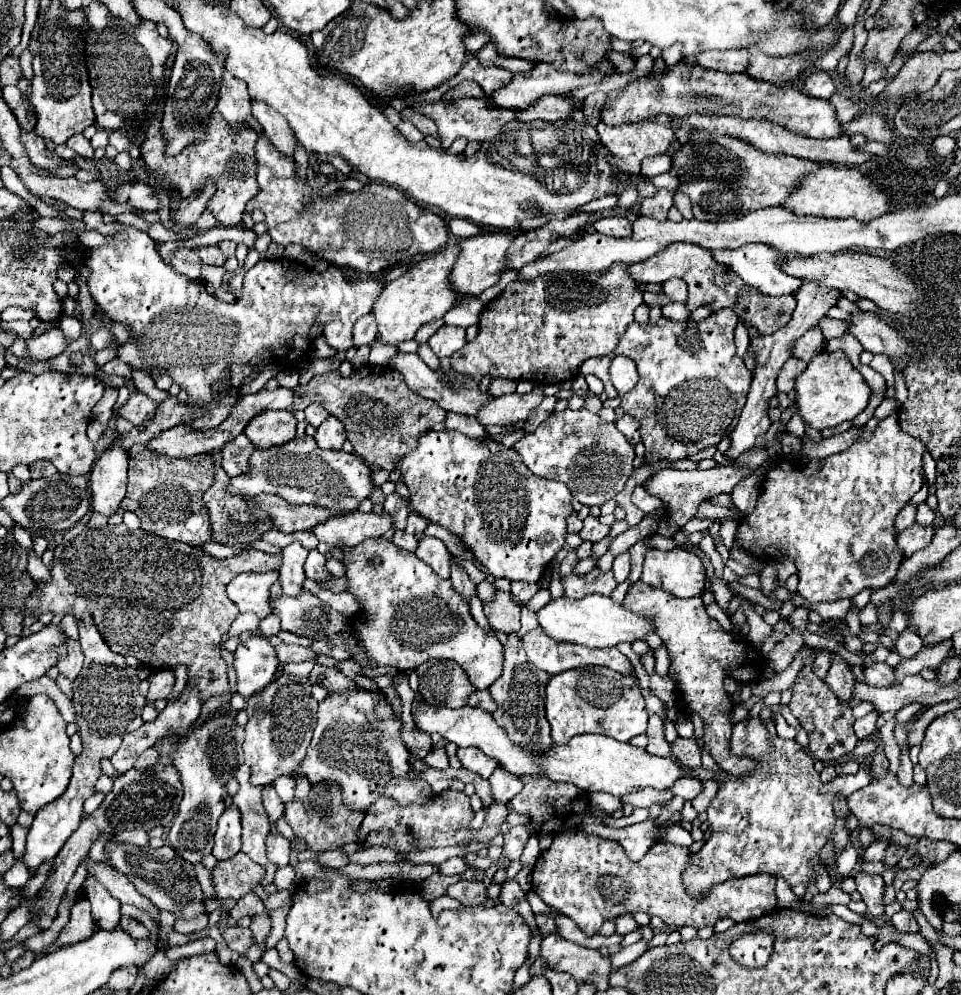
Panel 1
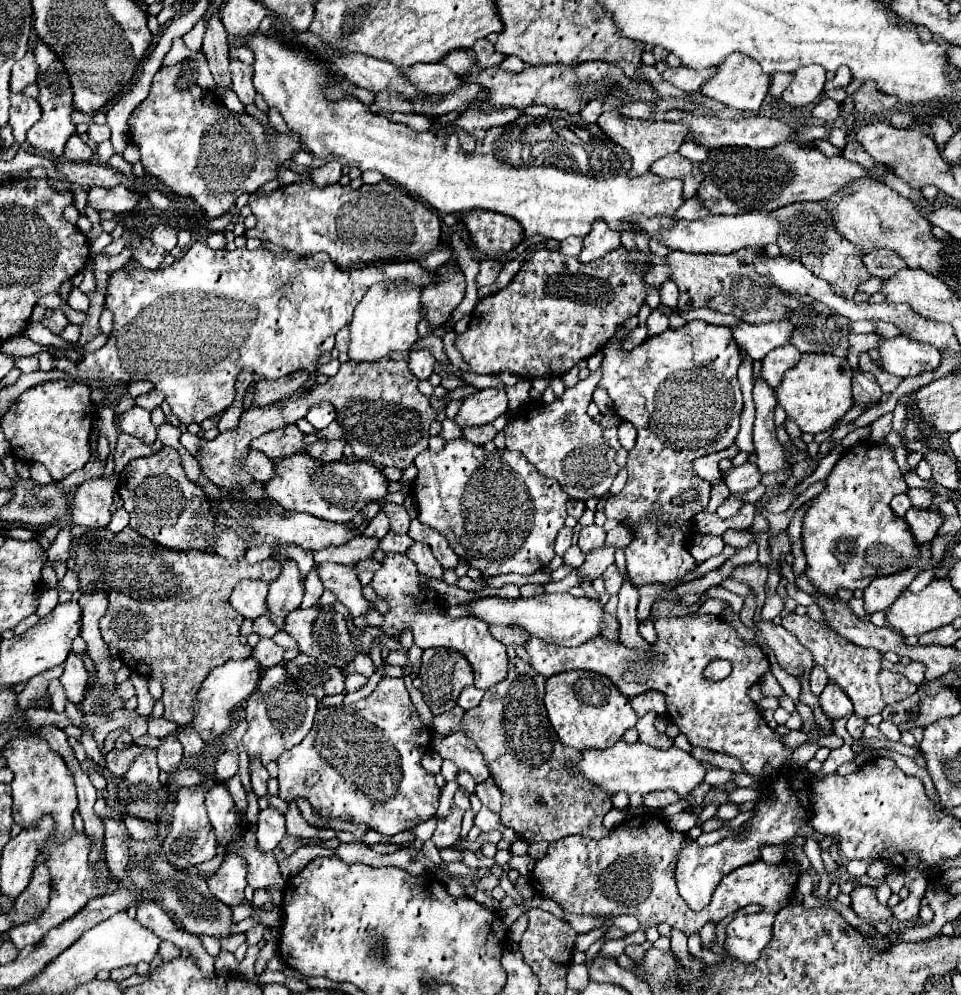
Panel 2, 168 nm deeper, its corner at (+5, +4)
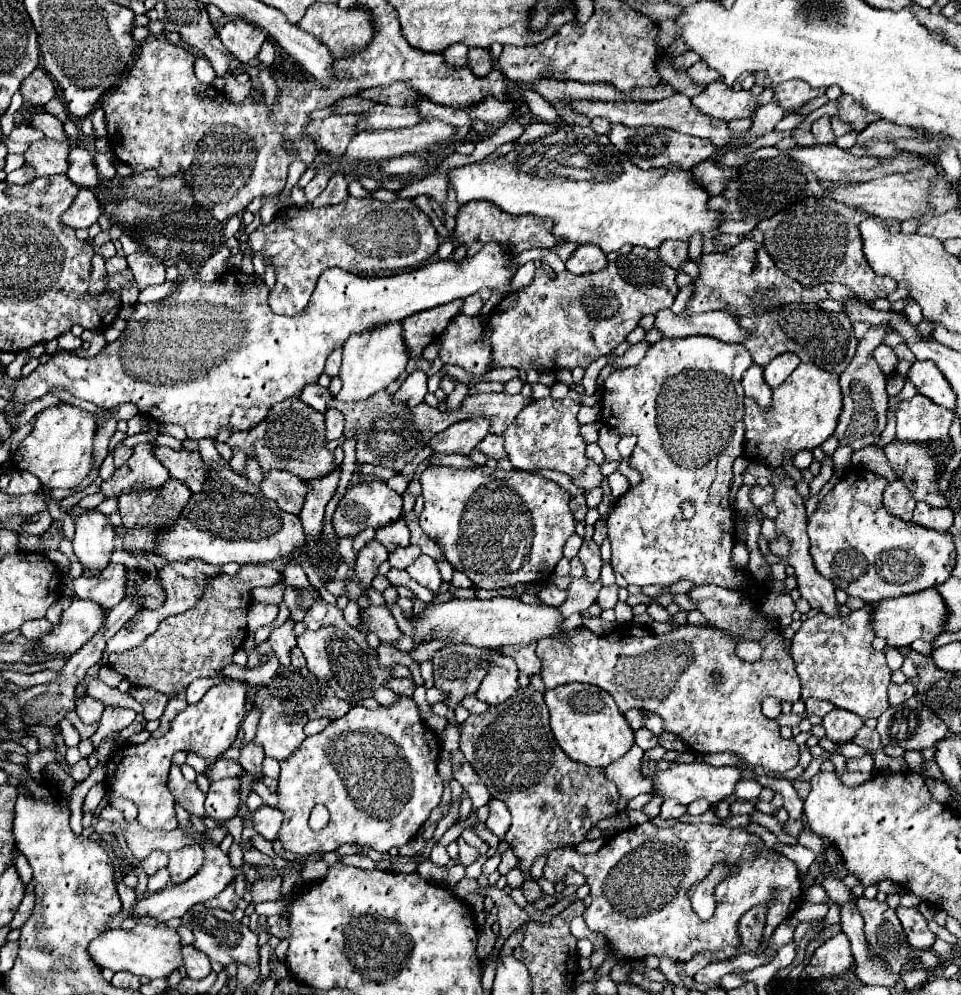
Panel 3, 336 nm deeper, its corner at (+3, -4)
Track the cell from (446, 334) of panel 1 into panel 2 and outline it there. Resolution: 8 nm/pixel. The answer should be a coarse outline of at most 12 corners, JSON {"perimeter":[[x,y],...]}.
{"perimeter":[[429,349],[409,351],[409,371],[429,379],[435,357]]}

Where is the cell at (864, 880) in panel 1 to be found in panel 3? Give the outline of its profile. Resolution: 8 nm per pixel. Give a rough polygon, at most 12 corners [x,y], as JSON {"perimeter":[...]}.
{"perimeter":[[859,897],[865,937],[893,973],[915,961],[895,911]]}

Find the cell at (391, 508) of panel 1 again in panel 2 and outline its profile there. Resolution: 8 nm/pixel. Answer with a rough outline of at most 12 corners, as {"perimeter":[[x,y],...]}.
{"perimeter":[[383,511],[365,527],[365,537],[381,539],[389,531],[389,519]]}

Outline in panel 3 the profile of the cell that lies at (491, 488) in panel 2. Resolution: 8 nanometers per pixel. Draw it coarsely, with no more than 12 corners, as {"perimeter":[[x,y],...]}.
{"perimeter":[[427,467],[421,529],[475,587],[547,583],[571,495]]}

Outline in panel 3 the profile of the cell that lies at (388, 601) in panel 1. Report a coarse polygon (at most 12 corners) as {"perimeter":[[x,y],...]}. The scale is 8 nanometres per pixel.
{"perimeter":[[493,653],[477,699],[503,703],[519,687],[511,657]]}

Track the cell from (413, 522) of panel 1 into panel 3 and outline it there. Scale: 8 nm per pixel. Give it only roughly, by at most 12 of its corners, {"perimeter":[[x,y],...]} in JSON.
{"perimeter":[[403,519],[377,529],[375,539],[393,551],[409,545]]}

